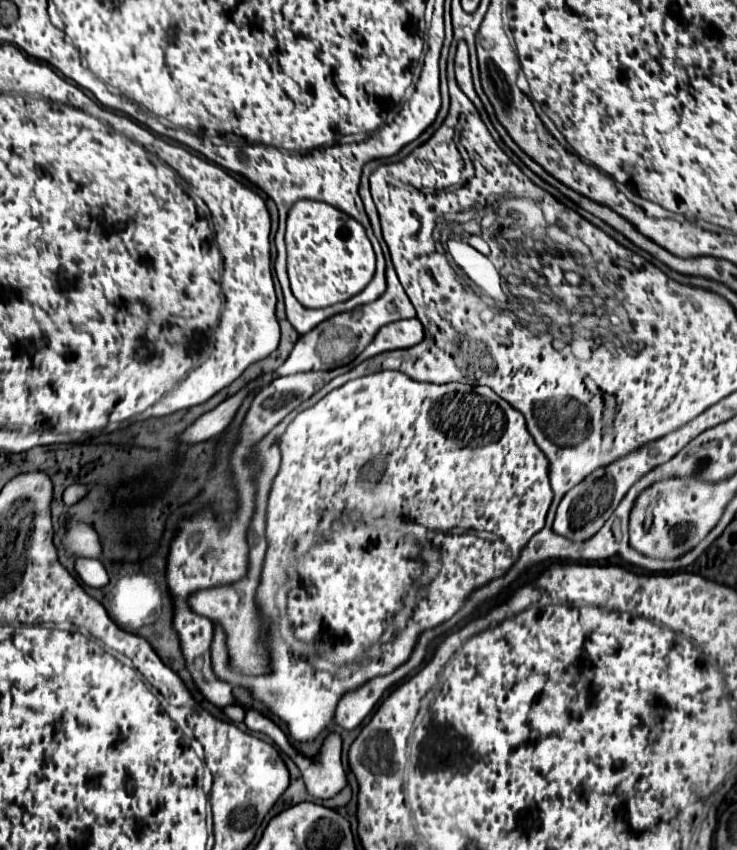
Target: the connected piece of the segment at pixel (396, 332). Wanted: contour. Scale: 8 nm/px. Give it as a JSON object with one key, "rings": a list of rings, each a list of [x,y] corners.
{"rings":[[[419,319],[411,321],[395,321],[391,325],[385,325],[379,329],[379,333],[375,335],[375,339],[367,345],[367,349],[355,359],[355,365],[359,365],[361,361],[375,357],[379,353],[391,351],[391,349],[409,349],[417,343],[423,341],[423,325]]]}

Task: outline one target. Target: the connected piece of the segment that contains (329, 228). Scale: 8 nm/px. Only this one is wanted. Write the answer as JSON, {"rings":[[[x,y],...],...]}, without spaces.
{"rings":[[[297,201],[287,217],[287,275],[293,295],[313,309],[329,307],[361,293],[375,273],[375,253],[365,229],[343,211],[319,201]]]}

